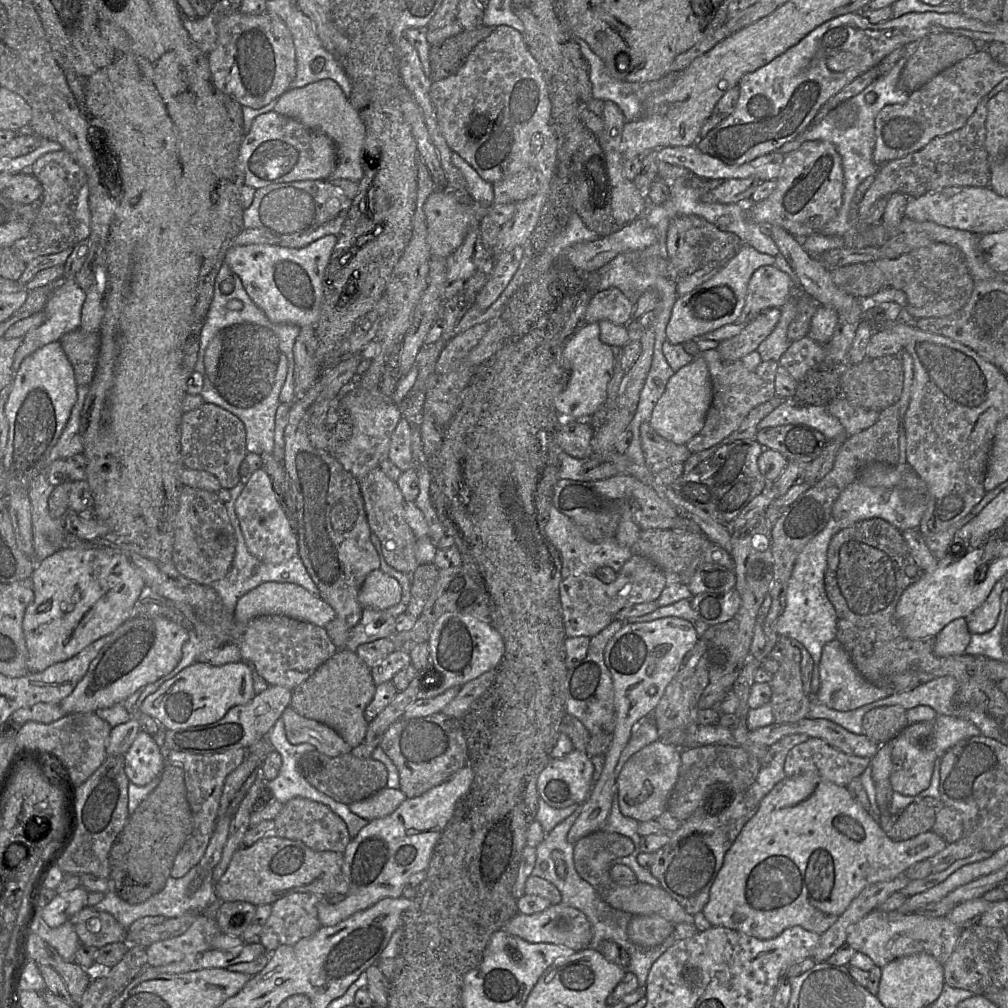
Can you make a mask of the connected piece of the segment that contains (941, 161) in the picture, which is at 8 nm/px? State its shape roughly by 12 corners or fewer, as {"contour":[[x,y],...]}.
{"contour":[[985,96],[966,124],[879,167],[856,215],[856,248],[880,247],[880,198],[986,188]]}

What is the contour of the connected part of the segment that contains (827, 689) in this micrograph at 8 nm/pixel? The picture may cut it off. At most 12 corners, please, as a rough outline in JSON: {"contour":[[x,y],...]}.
{"contour":[[842,644],[822,649],[817,702],[851,711],[890,695]]}

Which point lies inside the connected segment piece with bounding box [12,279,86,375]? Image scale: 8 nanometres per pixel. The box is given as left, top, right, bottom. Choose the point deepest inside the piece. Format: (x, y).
(63, 309)

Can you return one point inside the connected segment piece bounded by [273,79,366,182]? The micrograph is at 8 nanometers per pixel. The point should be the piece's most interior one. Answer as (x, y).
(322, 106)

